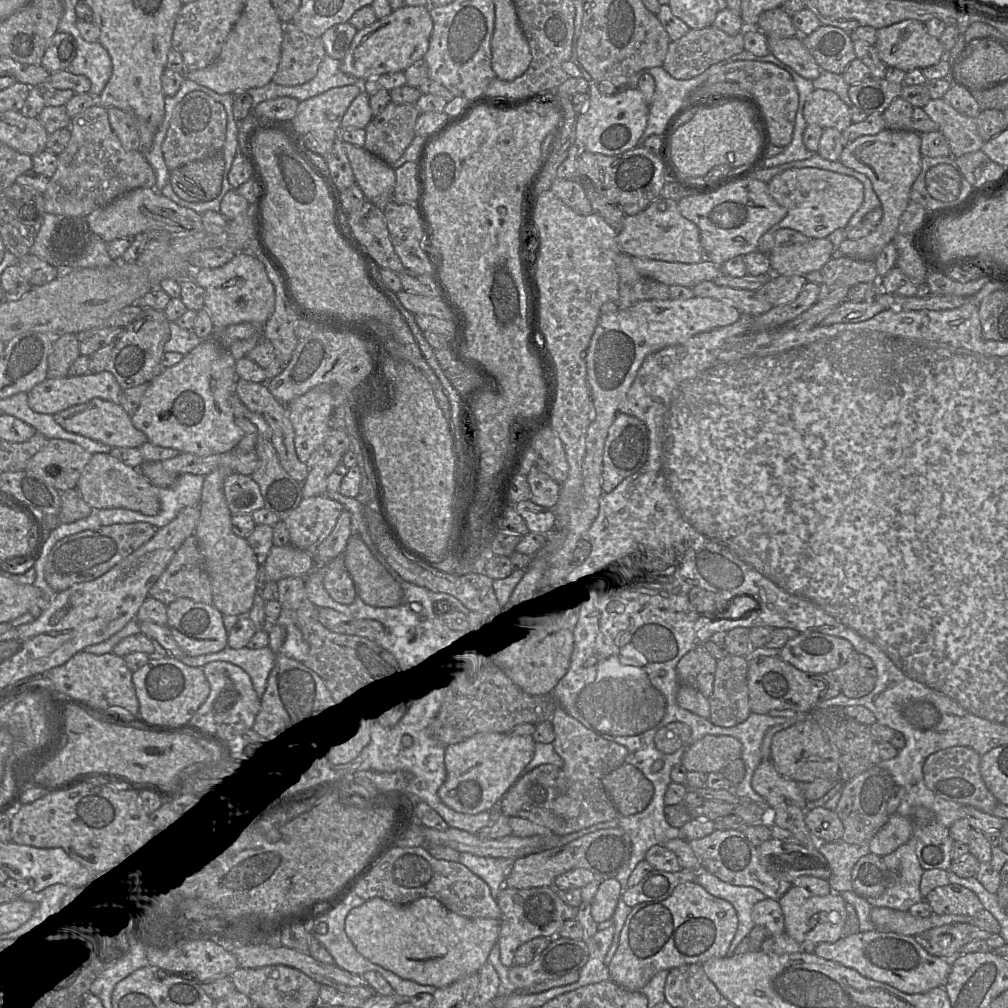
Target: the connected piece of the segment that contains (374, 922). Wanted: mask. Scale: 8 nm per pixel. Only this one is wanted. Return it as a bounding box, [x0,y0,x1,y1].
[345,898,499,989]

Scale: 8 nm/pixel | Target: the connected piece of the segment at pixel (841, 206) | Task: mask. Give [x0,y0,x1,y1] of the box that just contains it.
[758,167,864,252]

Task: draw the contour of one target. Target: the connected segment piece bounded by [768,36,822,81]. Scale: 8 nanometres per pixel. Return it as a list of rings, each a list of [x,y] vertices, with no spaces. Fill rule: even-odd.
[[[800,36],[768,38],[768,45],[774,57],[794,69],[801,77],[813,81],[822,72]]]

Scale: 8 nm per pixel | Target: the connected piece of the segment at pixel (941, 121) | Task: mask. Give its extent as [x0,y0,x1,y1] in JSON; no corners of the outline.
[923,98,985,157]

